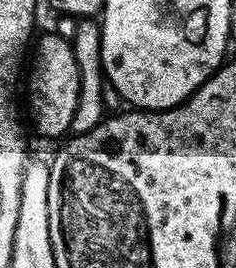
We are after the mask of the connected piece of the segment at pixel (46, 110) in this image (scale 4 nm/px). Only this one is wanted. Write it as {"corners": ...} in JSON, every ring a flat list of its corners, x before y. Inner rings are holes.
{"corners":[[49,32,33,47,34,63,30,66,30,110,34,113,34,126,46,138,61,139,62,133,71,129,73,113,76,112,78,74,76,56,71,41,62,39,55,32]]}

